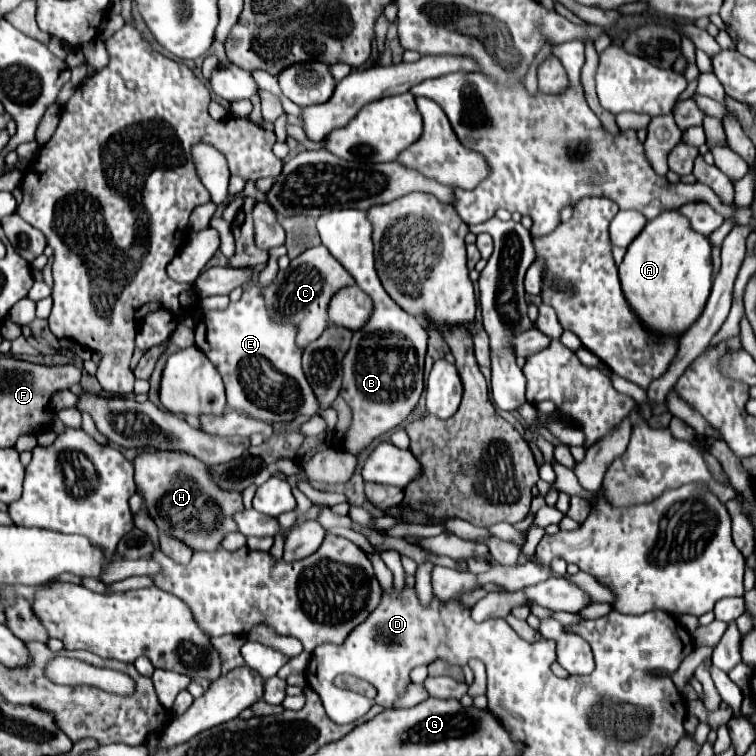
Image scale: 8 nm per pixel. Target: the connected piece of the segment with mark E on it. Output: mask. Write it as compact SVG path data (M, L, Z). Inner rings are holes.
M274 247L268 251L270 259L258 279L244 289L238 303L230 303L226 311L210 311L194 327L196 347L206 353L212 365L222 375L226 387L228 407L244 413L252 419L276 423L292 421L298 415L314 415L318 401L304 377L300 357L302 349L294 343L296 329L288 323L278 323L266 313L260 291L270 285L278 273L278 257L286 255L286 247ZM262 373L262 375L260 375Z

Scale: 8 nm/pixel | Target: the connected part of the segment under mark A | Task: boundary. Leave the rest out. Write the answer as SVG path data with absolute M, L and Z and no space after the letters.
M678 211L660 213L648 221L638 237L628 245L624 261L618 267L622 293L634 315L658 337L686 333L700 317L712 287L712 259L708 237L696 233L690 221Z

